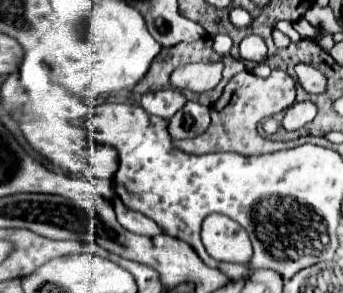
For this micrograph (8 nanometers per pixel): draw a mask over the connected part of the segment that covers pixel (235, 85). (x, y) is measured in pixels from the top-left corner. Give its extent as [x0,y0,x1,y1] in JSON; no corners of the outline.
[173,72,295,156]

